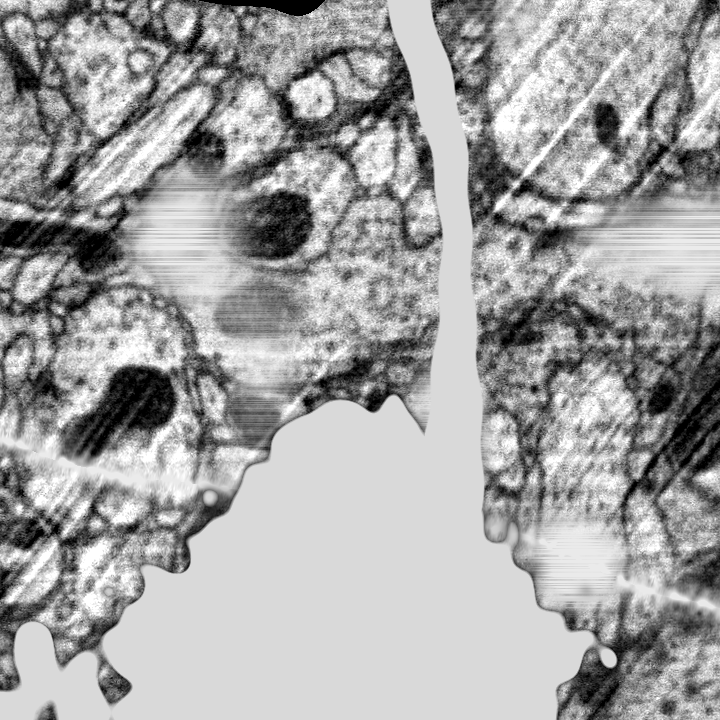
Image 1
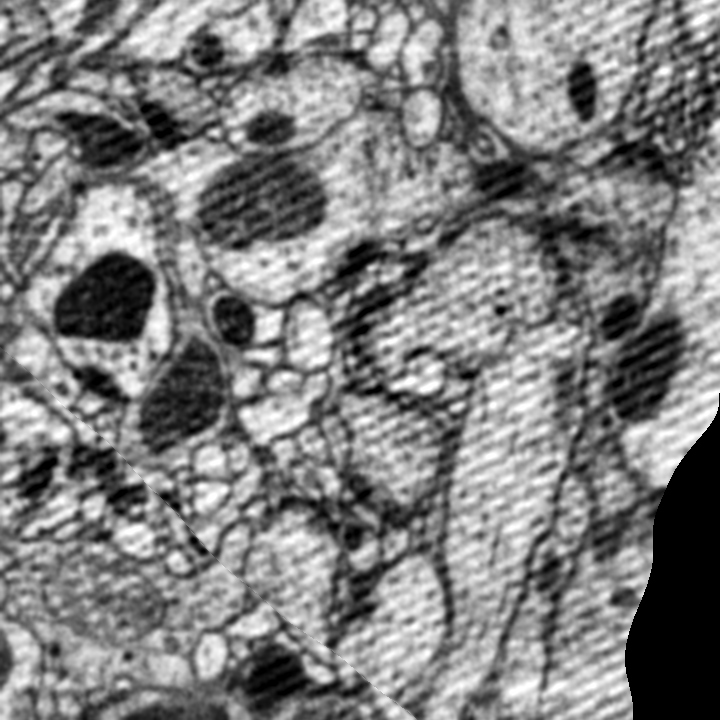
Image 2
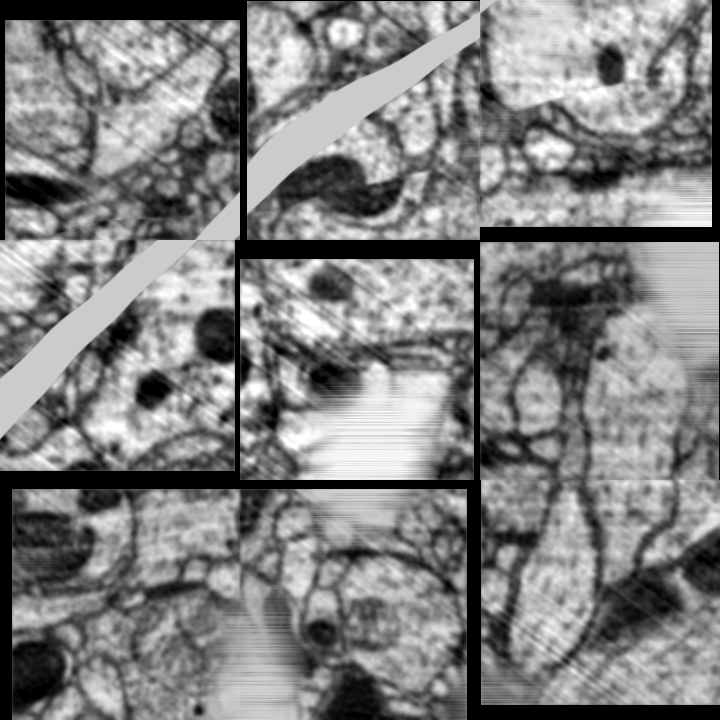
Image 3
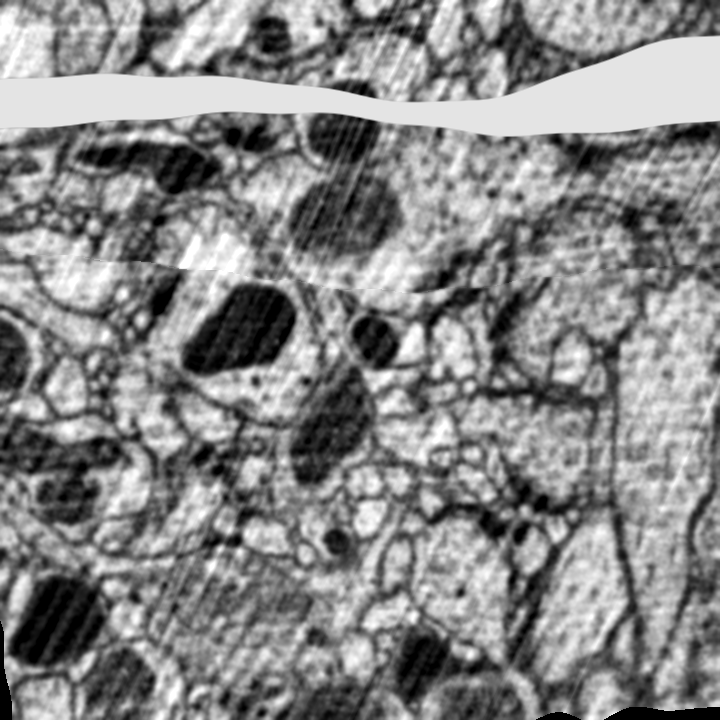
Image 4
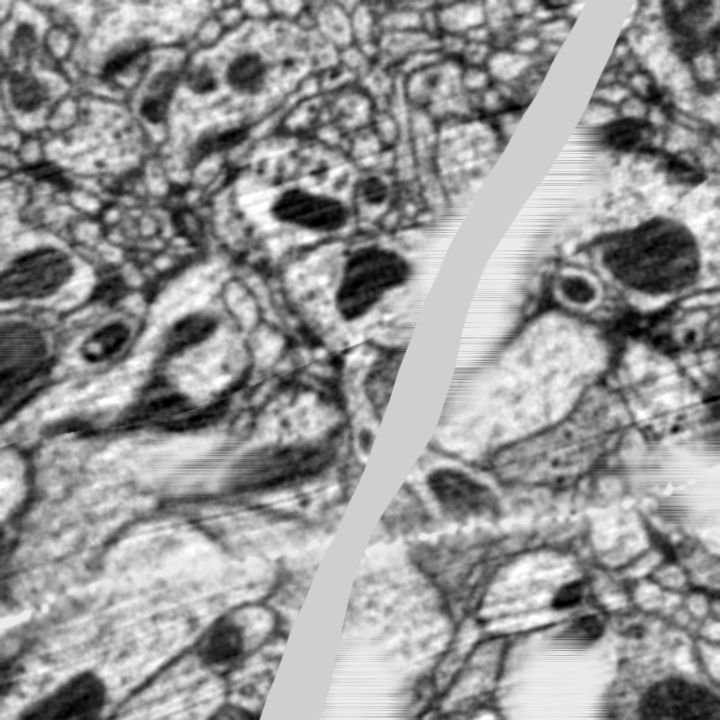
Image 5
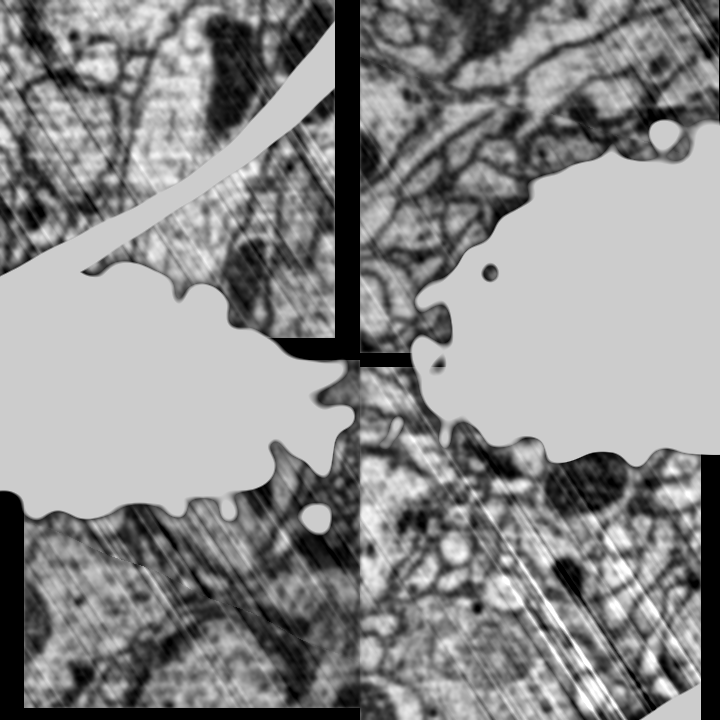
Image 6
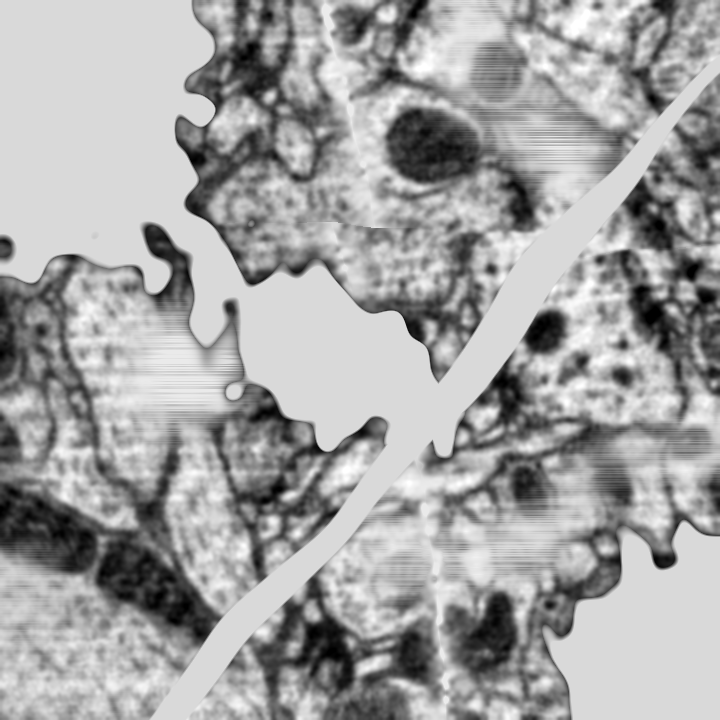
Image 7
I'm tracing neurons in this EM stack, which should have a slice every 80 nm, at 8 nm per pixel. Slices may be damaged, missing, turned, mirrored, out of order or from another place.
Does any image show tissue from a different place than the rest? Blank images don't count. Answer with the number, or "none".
5

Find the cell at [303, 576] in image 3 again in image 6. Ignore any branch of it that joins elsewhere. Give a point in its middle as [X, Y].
[617, 571]

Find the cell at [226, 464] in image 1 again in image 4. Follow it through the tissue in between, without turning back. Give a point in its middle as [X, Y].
[374, 380]

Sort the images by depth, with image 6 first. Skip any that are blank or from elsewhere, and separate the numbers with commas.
6, 2, 4, 1, 3, 7

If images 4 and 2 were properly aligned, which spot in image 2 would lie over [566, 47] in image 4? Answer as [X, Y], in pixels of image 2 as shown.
[497, 117]

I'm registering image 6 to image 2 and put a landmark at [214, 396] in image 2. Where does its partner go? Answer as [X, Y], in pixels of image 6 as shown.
[616, 478]

